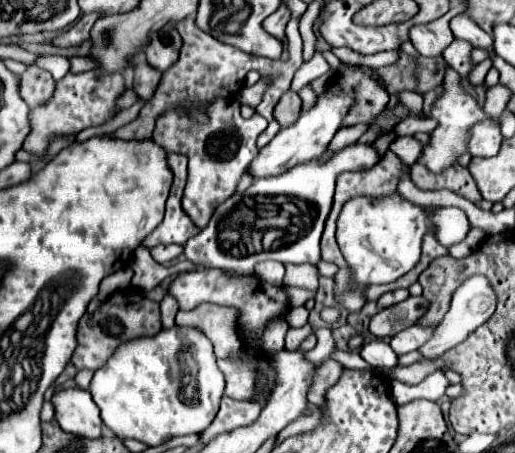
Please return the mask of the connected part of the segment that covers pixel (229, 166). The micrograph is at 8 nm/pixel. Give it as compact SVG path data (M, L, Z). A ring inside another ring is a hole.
M216 99L208 103L208 121L204 125L194 123L188 117L184 105L172 107L164 111L158 119L152 135L154 143L158 143L166 153L180 153L188 157L188 183L182 197L182 207L186 215L194 221L196 227L204 229L216 211L216 207L226 201L234 191L244 175L248 163L258 155L256 139L268 127L268 121L254 113L250 119L240 115L240 101L238 99Z

